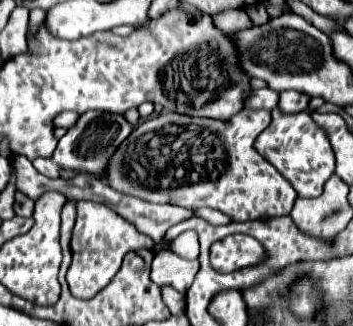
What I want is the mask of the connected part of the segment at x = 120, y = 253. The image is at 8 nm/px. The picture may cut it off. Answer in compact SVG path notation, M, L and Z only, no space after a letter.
M77 201L77 221L71 237L73 263L67 271L67 283L71 293L79 299L91 299L113 279L125 253L133 249L139 251L139 249L153 249L153 247L155 247L155 241L149 235L139 233L135 225L119 217L107 205L95 203L95 201Z

